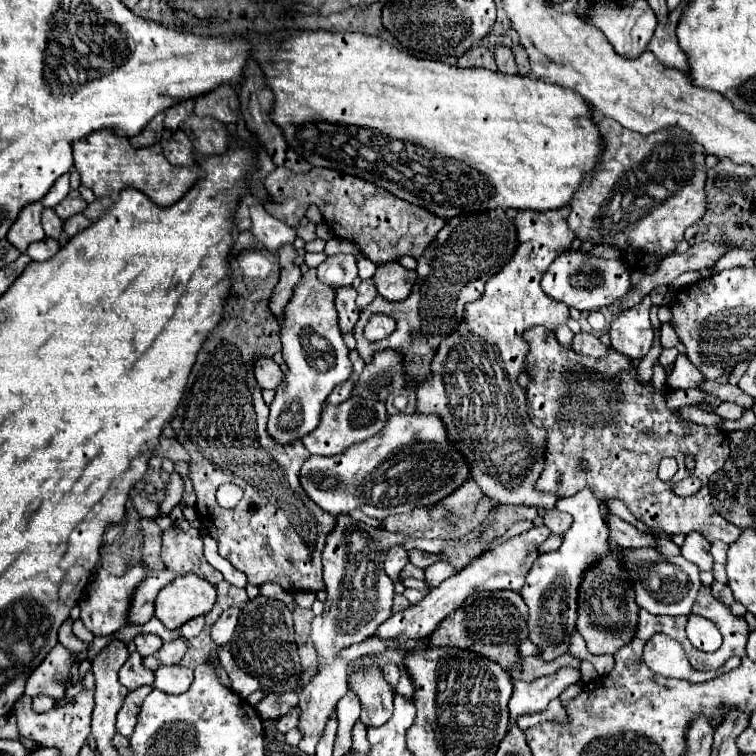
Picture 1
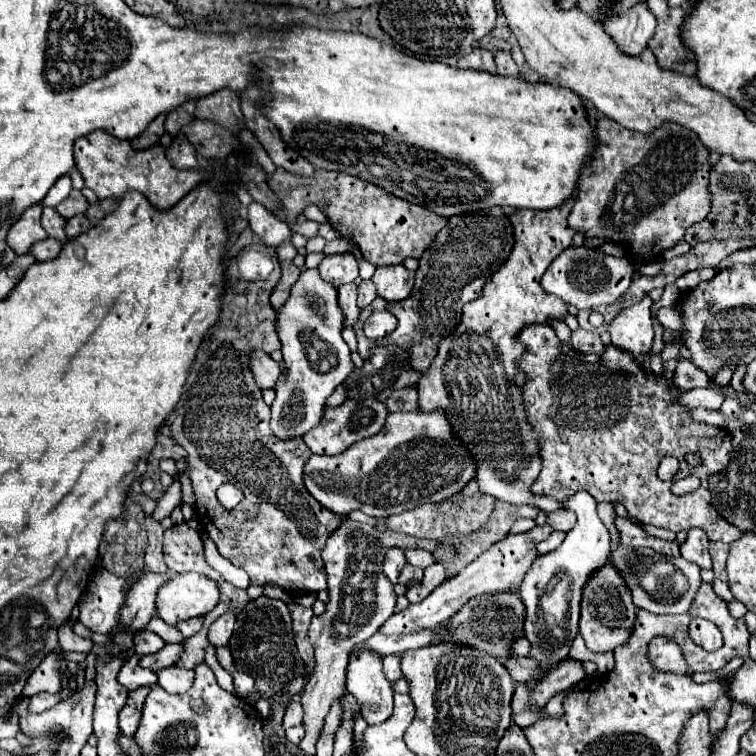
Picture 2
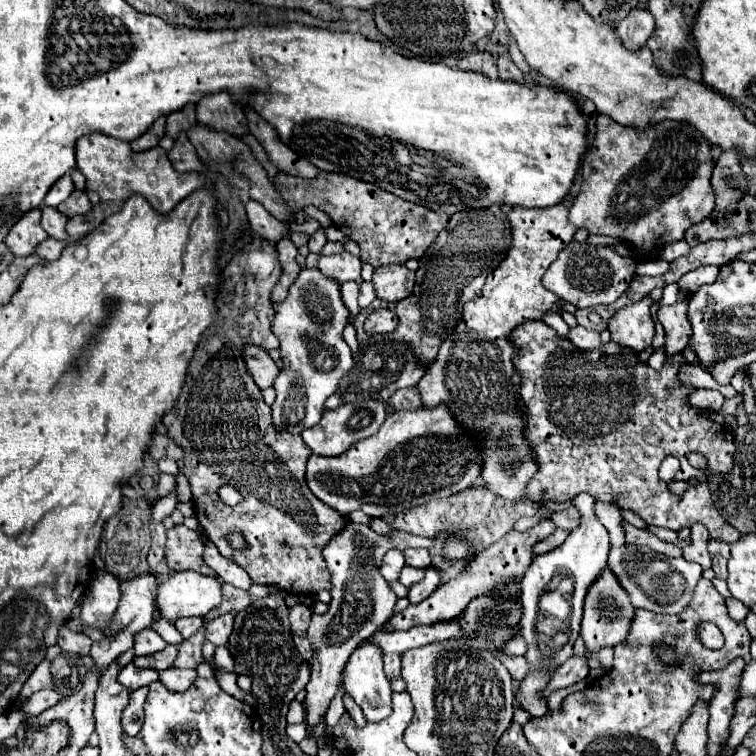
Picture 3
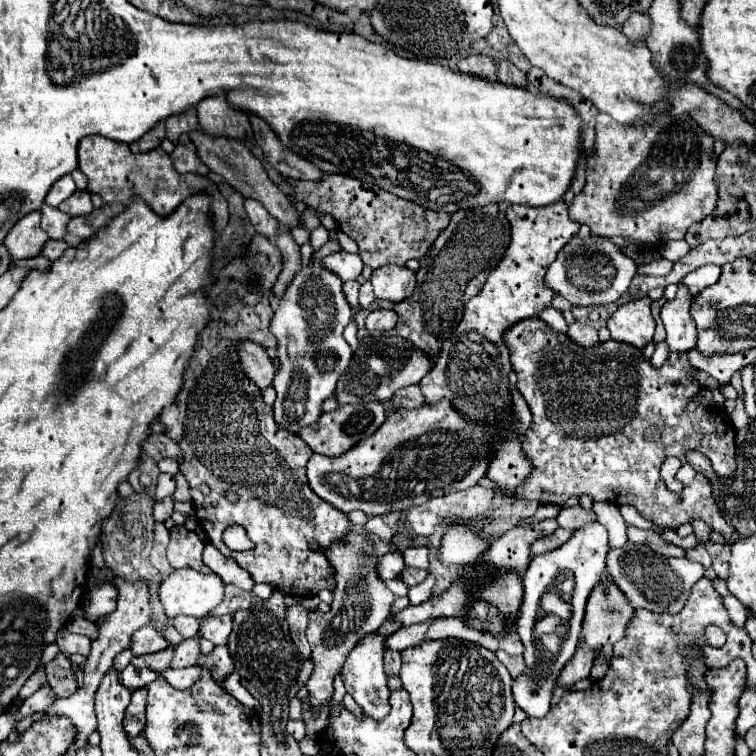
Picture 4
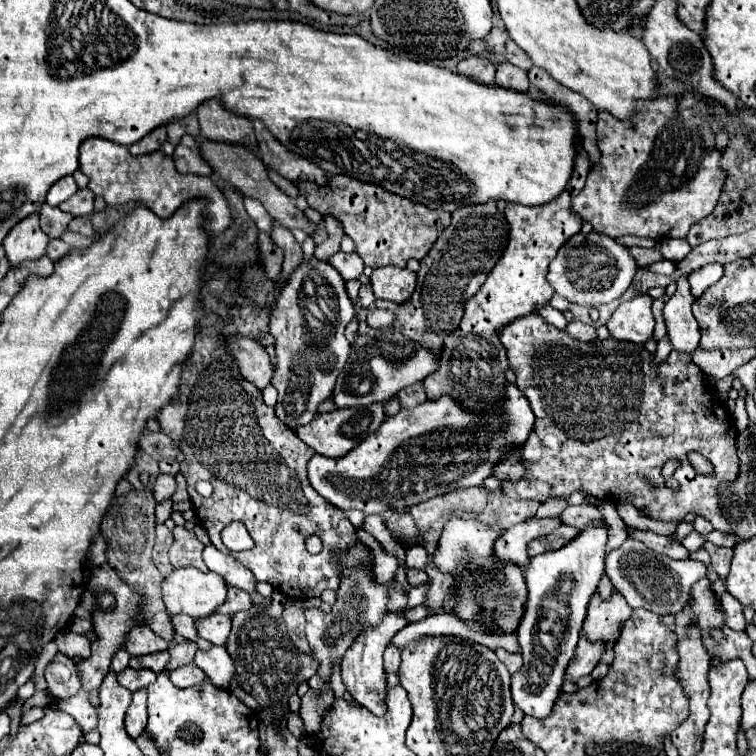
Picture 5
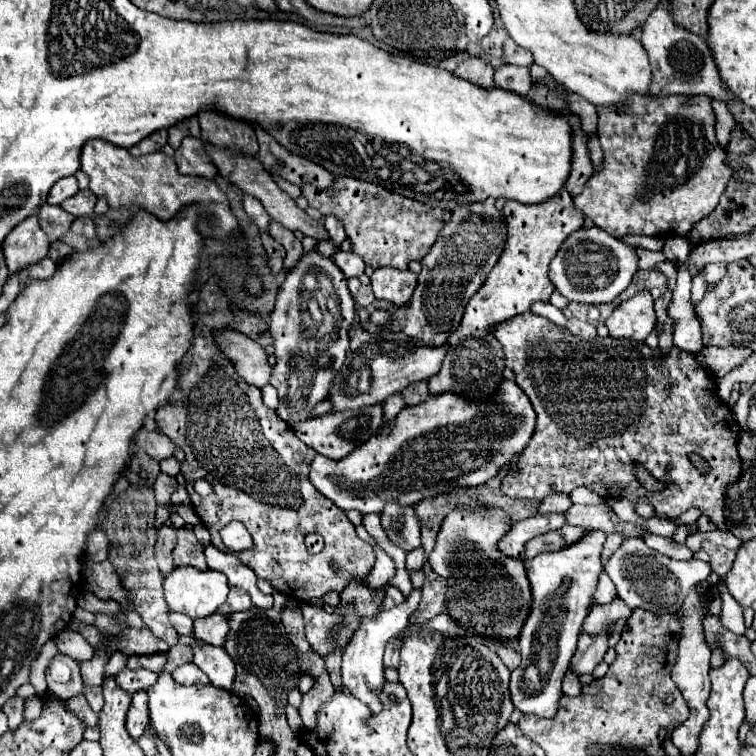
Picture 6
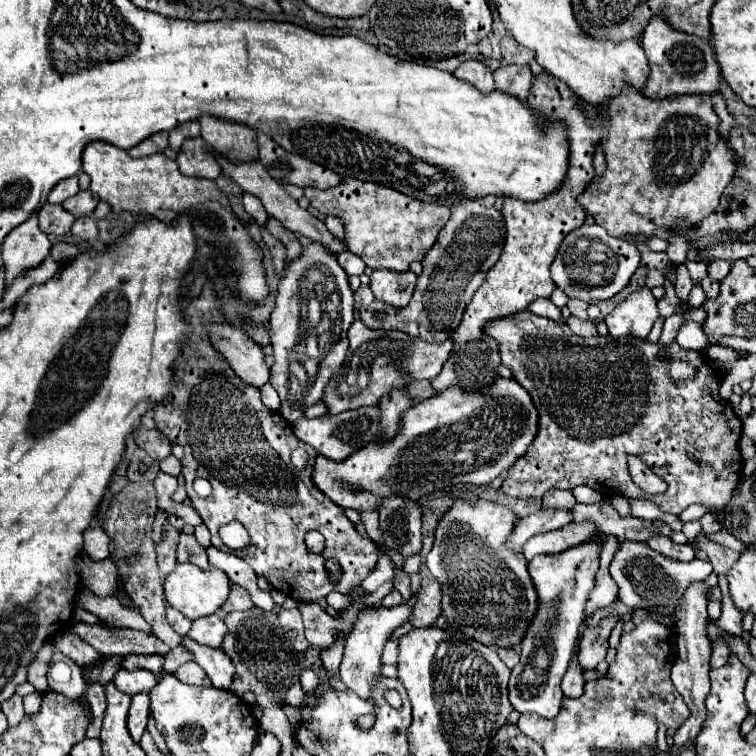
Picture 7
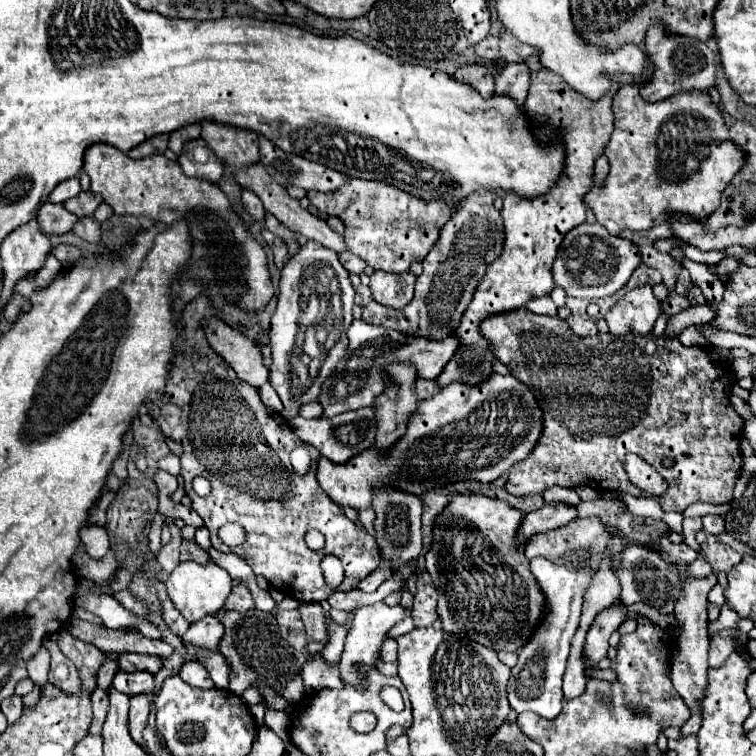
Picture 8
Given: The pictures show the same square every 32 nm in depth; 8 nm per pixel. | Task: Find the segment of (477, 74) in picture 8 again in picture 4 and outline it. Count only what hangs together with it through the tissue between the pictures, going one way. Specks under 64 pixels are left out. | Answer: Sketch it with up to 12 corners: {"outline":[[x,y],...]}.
{"outline":[[484,54],[460,60],[458,70],[496,80],[494,60]]}

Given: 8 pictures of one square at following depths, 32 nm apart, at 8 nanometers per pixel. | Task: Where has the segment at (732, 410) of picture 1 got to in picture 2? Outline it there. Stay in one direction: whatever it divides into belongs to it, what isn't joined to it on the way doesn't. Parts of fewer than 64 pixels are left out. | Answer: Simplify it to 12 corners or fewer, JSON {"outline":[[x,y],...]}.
{"outline":[[725,398],[719,412],[739,417],[742,408],[737,400]]}

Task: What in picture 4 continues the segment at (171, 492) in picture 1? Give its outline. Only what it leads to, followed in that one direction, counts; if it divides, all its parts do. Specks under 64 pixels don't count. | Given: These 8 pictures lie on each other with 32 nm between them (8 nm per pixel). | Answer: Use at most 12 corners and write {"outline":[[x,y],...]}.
{"outline":[[174,496],[154,504],[154,516],[164,522],[172,514]]}

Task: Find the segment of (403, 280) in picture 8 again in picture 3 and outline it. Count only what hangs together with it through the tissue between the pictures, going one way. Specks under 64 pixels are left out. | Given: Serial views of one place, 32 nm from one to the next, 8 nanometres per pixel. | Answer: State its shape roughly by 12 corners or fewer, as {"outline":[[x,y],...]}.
{"outline":[[406,266],[374,270],[378,298],[398,302],[412,294]]}

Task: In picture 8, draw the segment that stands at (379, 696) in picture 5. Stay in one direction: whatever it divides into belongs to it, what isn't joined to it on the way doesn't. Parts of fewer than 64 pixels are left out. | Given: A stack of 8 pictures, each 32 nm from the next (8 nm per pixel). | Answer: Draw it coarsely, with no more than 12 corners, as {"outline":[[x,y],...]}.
{"outline":[[402,606],[356,608],[340,660],[340,676],[364,690],[366,670],[378,666]]}

